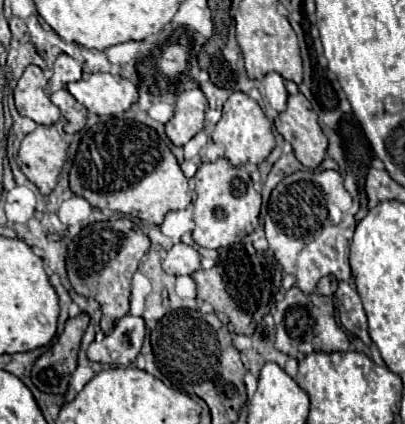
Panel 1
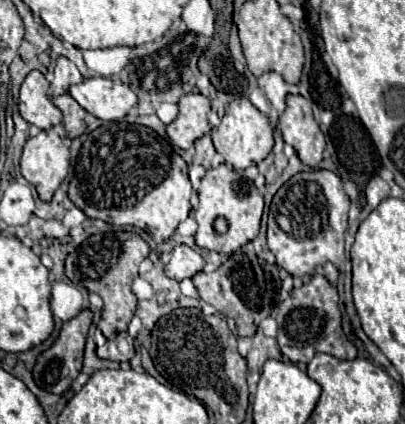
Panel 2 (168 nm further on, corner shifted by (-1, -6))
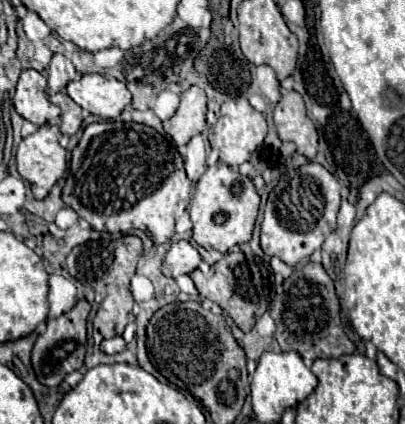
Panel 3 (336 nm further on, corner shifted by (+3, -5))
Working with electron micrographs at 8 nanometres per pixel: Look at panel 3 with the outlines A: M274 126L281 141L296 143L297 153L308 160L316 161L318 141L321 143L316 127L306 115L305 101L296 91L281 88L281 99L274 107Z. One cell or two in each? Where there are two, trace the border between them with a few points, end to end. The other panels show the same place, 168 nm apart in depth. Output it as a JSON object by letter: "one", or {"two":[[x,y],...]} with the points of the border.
{"A":"one"}

